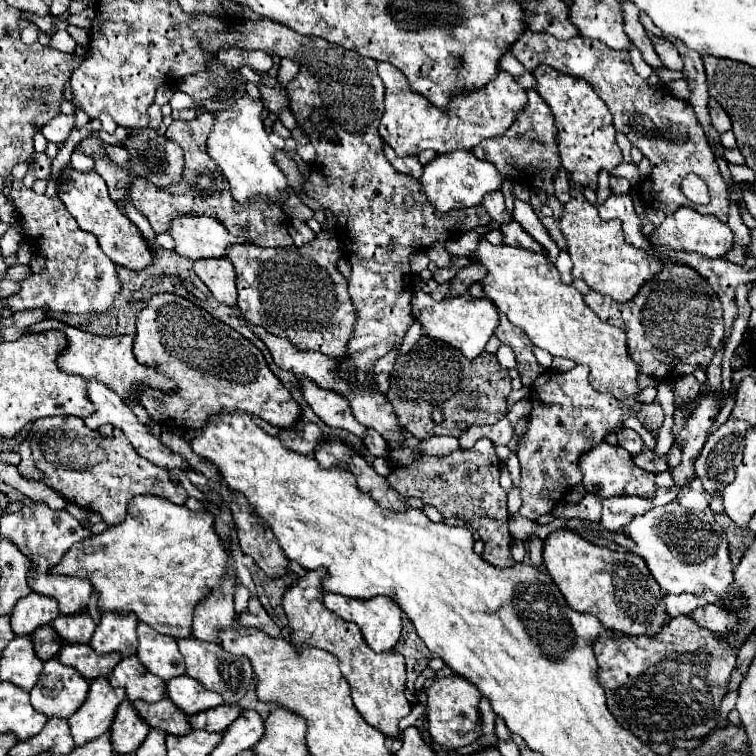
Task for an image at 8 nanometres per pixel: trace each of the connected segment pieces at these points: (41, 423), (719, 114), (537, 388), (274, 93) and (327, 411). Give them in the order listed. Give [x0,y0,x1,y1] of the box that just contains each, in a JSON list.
[[18,416,188,526],[708,98,732,134],[516,364,664,520],[258,84,288,114],[298,378,366,438]]

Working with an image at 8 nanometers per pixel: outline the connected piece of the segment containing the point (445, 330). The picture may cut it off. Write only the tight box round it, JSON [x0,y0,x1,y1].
[412,290,498,358]

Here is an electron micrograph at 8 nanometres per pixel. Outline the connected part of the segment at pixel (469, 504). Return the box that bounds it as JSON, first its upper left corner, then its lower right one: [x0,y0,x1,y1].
[386,438,512,566]

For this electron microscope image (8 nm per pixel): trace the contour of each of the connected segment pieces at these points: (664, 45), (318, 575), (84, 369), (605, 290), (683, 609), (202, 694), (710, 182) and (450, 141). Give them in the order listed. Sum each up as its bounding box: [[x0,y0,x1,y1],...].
[[650,34,682,70],[284,568,412,738],[30,318,178,400],[560,190,664,302],[664,594,714,618],[166,676,224,716],[510,30,730,222],[378,62,526,156]]

